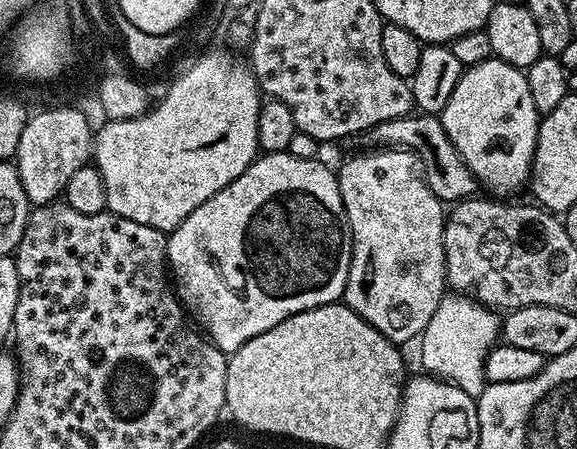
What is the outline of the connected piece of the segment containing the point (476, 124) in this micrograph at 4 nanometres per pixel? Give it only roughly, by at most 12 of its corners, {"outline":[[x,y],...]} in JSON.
{"outline":[[469,65],[440,119],[479,185],[527,187],[540,114],[523,69]]}

